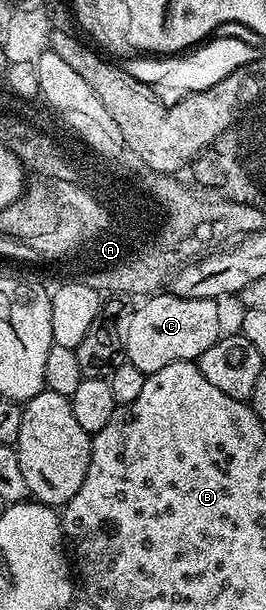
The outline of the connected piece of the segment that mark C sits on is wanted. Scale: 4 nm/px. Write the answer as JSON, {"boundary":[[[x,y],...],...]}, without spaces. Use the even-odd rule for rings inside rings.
{"boundary":[[[162,291],[157,295],[147,296],[128,319],[125,360],[130,361],[132,367],[140,367],[140,371],[155,373],[160,371],[160,367],[168,367],[168,363],[197,362],[198,357],[204,355],[204,351],[208,351],[208,347],[212,347],[212,343],[216,343],[221,336],[215,299],[180,298],[171,291]]]}

